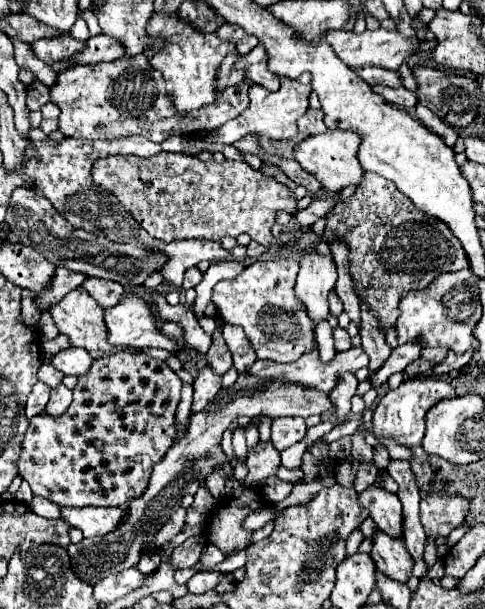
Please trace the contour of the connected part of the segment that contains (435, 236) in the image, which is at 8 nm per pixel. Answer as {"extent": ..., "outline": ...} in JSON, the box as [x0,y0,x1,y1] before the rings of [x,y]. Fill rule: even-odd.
{"extent":[324,172,468,332],"outline":[[[372,172],[364,174],[362,184],[350,198],[332,208],[324,232],[326,242],[328,234],[336,234],[348,242],[350,270],[358,298],[364,298],[380,314],[384,332],[396,324],[400,316],[398,304],[410,290],[426,288],[440,274],[468,268],[460,242],[452,238],[444,222],[418,210],[390,180]]]}

